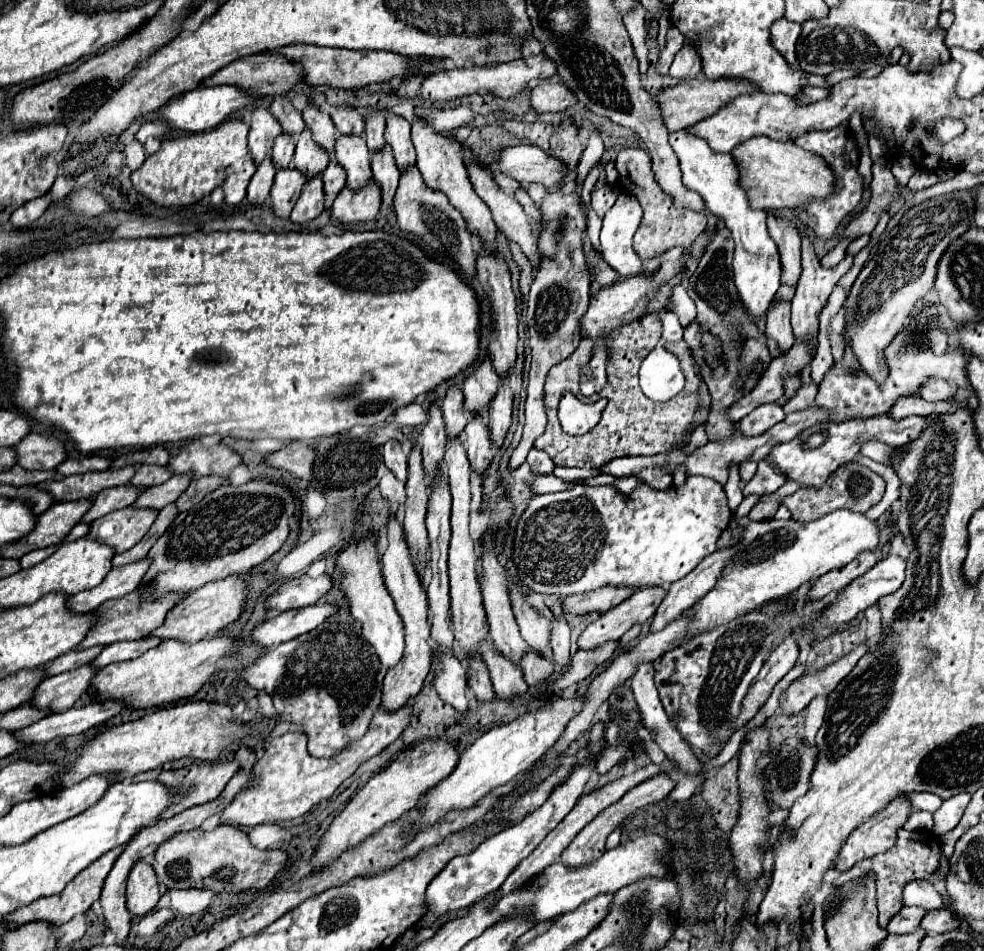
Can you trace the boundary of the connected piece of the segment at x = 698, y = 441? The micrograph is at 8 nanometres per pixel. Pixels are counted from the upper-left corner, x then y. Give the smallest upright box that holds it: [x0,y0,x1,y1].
[685,425,709,453]

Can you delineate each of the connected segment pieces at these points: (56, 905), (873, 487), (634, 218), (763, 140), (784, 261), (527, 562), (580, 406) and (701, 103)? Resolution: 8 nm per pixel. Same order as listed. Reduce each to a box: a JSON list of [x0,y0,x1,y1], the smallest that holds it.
[[7,847,125,929],[781,461,885,521],[601,193,684,278],[731,135,833,209],[767,215,801,287],[513,477,731,595],[557,391,605,435],[655,75,755,131]]

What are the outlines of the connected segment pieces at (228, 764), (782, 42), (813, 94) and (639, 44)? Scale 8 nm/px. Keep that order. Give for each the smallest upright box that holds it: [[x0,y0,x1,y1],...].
[[157,759,239,819],[771,17,801,65],[800,73,830,104],[623,5,649,77]]

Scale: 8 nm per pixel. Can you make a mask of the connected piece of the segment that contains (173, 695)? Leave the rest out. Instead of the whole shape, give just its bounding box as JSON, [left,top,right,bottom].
[91,635,233,709]

